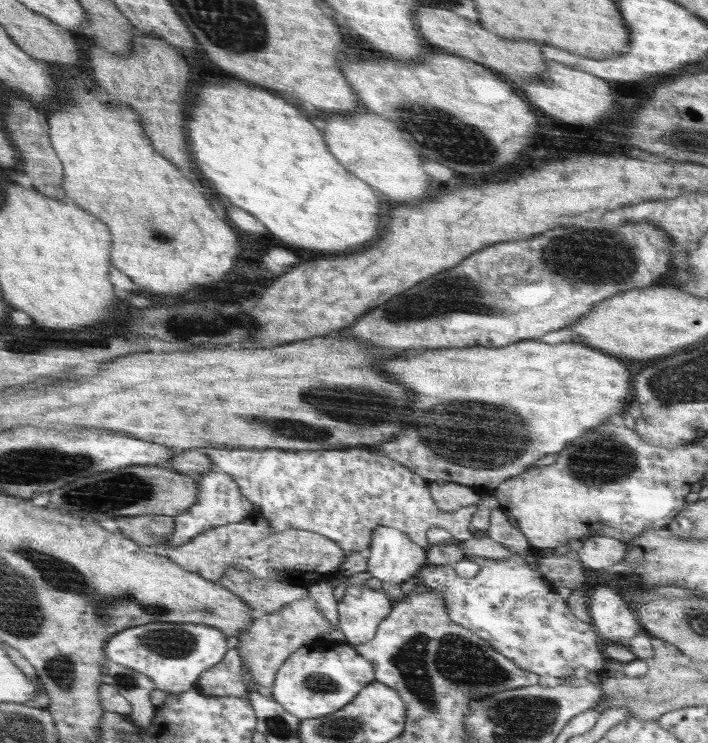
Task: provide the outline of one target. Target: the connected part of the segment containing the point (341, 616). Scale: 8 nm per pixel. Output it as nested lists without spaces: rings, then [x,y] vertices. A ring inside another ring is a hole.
[[[358,588],[345,591],[342,601],[337,605],[338,626],[345,636],[344,643],[356,648],[356,645],[372,639],[378,630],[378,625],[390,614],[392,607],[393,603],[382,590]]]

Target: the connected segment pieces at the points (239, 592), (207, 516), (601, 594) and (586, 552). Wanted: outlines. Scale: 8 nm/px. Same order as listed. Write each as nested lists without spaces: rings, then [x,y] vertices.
[[[238,568],[226,570],[226,574],[217,584],[228,588],[232,594],[236,594],[246,606],[252,608],[256,615],[278,612],[284,606],[296,600],[304,600],[306,596],[309,596],[309,591],[304,586],[262,580]]]
[[[217,468],[206,474],[202,474],[198,480],[198,498],[196,504],[184,510],[182,514],[174,517],[174,532],[170,536],[172,548],[188,544],[192,538],[206,532],[206,530],[215,529],[219,526],[232,525],[246,519],[252,512],[255,512],[255,506],[240,493],[240,487],[234,481],[234,477],[220,471]]]
[[[598,582],[590,596],[588,596],[588,612],[592,618],[591,624],[601,637],[604,644],[620,644],[624,638],[630,640],[633,636],[638,636],[642,632],[646,632],[639,623],[638,616],[632,607],[629,606],[616,589],[606,585],[604,582]]]
[[[594,535],[583,539],[583,546],[577,551],[578,558],[585,567],[600,569],[604,564],[612,564],[622,561],[622,556],[626,550],[625,543],[608,538],[608,536]]]

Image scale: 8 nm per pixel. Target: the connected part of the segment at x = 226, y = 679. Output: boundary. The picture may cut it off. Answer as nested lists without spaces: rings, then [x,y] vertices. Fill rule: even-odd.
[[[238,635],[230,637],[230,647],[226,651],[225,658],[200,676],[196,690],[202,695],[244,697],[247,694],[247,684],[241,674],[243,660],[236,651],[236,646],[240,642],[239,637]]]

